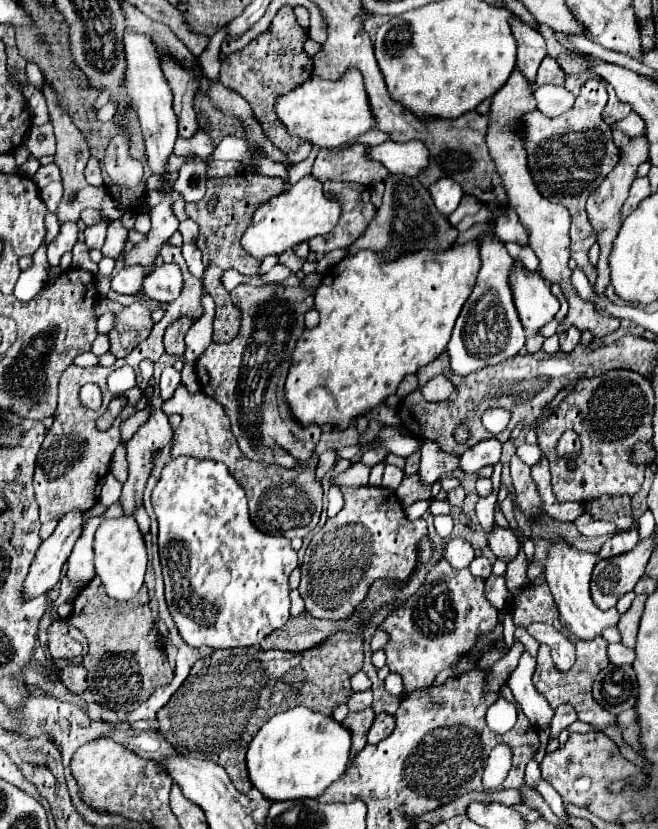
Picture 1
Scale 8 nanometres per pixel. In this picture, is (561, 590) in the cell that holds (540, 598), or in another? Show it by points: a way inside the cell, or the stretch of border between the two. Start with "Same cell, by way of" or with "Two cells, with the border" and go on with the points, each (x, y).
Two cells, with the border (546, 582), (547, 586), (550, 588), (552, 597), (554, 598), (556, 605), (558, 606), (560, 618), (559, 626)

